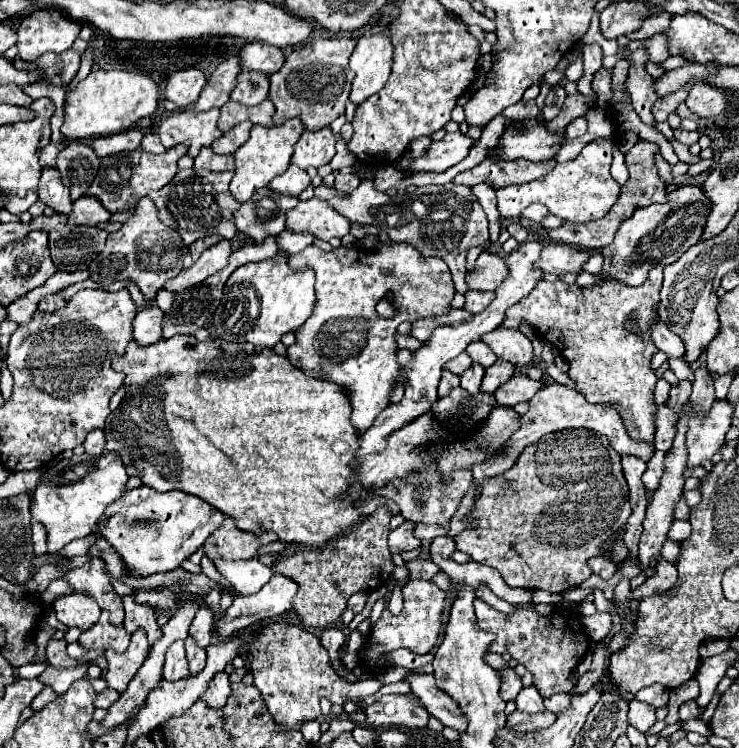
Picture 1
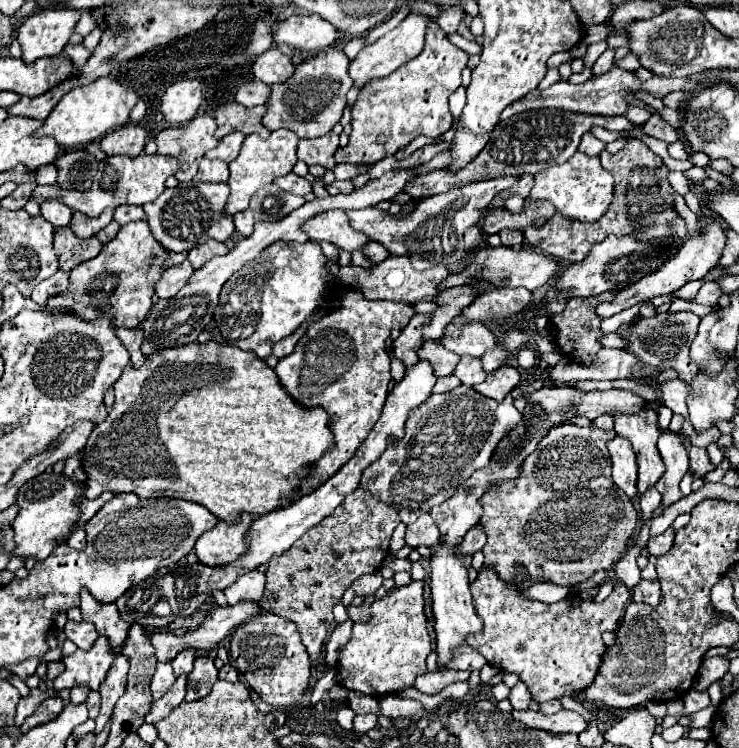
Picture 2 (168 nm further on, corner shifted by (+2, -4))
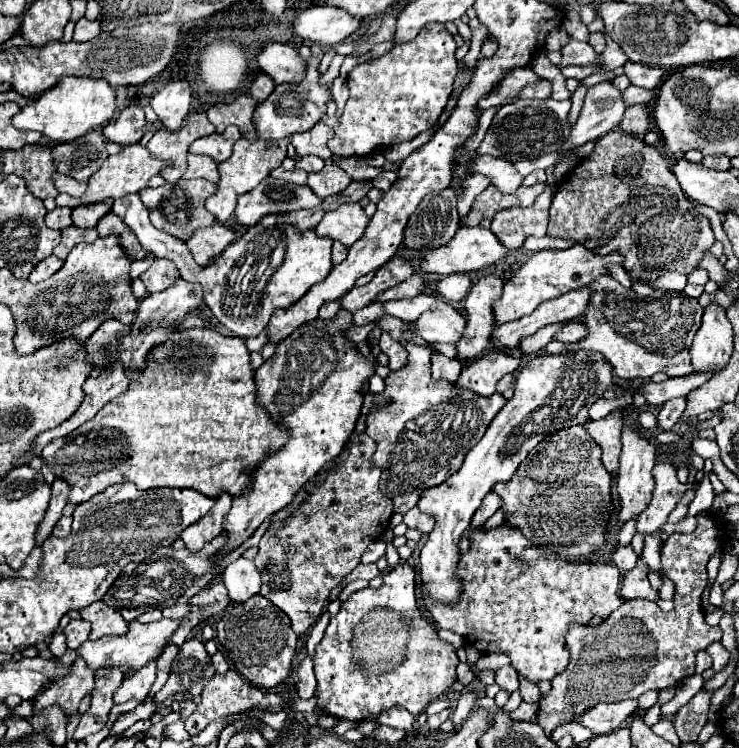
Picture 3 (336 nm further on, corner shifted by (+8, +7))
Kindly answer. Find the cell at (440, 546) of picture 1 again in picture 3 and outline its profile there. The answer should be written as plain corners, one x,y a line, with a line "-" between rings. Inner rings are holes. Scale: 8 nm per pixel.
490,491
486,497
484,497
484,501
482,501
480,509
474,513
472,527
480,527
480,525
484,525
484,523
486,523
486,519
494,515
494,513
496,513
500,507
502,507
500,497
498,497
494,491

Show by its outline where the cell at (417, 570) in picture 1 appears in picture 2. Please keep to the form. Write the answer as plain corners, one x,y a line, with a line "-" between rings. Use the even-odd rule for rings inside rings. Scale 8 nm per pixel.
386,556
384,566
390,566
394,572
410,572
412,562
408,558
392,558
392,556

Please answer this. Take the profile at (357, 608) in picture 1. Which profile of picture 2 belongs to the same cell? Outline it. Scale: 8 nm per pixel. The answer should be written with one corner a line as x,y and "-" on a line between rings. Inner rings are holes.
380,574
362,576
360,580
356,580
356,584
352,584
352,588
348,588
348,592
344,594
342,602
352,602
356,596
370,596
370,594
374,594
380,586
382,586
382,576
380,576

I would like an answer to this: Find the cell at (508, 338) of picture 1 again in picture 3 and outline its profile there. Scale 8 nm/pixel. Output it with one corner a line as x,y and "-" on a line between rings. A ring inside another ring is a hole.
448,301
438,303
434,309
424,311
416,321
416,333
430,343
458,343
462,331
466,327
466,319
460,311
456,311

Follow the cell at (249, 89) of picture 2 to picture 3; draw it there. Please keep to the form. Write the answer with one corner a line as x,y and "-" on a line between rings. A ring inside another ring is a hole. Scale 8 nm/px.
260,73
260,75
256,77
256,81
252,83
252,87
250,87
250,95
252,95
256,101
264,101
264,99
274,91
274,87
276,87
276,83
270,79
270,75

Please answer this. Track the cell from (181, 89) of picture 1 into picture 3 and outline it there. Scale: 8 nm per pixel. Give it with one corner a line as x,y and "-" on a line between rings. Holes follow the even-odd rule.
174,81
162,87
150,101
154,113
162,121
168,131
176,131
182,127
188,111
190,111
192,91
188,81

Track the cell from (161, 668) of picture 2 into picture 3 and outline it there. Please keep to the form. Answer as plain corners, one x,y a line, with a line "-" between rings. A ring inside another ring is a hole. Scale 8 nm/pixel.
150,661
142,669
134,671
130,677
124,679
124,683
114,693
114,703
126,703
128,699
146,699
152,683
156,679
156,663

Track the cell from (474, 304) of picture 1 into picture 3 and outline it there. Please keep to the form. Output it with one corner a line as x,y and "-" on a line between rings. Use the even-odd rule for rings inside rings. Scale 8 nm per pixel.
420,293
412,299
400,299
400,301
386,301
384,311
392,317
398,317
402,321
416,321
426,309
434,307
442,299
432,293

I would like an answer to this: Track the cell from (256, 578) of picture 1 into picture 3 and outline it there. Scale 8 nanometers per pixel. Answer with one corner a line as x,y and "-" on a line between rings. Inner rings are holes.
240,557
238,561
230,563
222,575
228,595
236,603
244,603
246,599
254,597
260,589
260,573
252,561

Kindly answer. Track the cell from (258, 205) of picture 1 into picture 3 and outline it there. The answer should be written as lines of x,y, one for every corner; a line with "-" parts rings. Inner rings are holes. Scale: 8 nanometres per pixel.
266,177
256,189
238,197
234,213
242,225
252,227
268,213
310,209
320,203
322,199
316,197
308,185
294,185
290,181

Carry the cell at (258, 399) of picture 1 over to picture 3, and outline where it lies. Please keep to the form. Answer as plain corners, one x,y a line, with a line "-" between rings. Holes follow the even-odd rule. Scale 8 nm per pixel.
188,329
184,361
174,357
180,349
180,343
154,347
152,359
146,363
144,371
140,371
140,379
132,379
136,385
134,391
124,391
106,403
94,421
88,421
88,425
78,427
66,437
50,441
50,445
42,449
42,459
54,475
70,485
68,503
80,505
106,487
124,481
134,483
138,489
188,487
208,497
218,497
224,491
240,495
246,485
250,485
250,469
258,467
262,459
286,443
286,433
270,421
266,409
256,405
256,383
244,339
224,337
212,329

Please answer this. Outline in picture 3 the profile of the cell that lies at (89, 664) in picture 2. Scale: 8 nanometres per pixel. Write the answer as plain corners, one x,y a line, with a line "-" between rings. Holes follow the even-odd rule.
76,661
70,675
54,681
46,691
34,699
34,715
44,711
50,705
60,705
64,715
78,713
78,703
84,695
94,689
94,673
86,667
84,661

